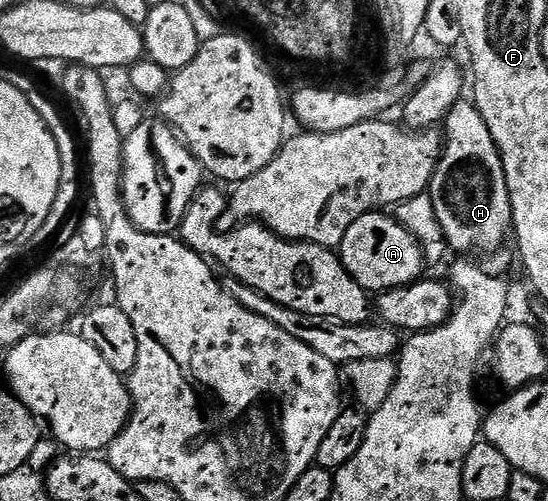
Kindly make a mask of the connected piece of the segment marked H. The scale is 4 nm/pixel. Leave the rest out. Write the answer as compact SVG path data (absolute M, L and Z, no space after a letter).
M461 100L454 106L453 109L447 113L445 119L445 127L447 126L447 134L445 130L445 145L443 153L439 156L439 163L437 168L433 172L433 180L429 187L429 195L432 198L433 210L436 212L437 223L441 226L441 232L444 233L446 243L452 251L460 250L460 255L463 256L479 256L475 254L491 254L494 250L499 250L503 246L503 241L508 241L509 235L512 233L513 227L511 225L511 201L509 200L509 184L505 180L505 168L503 167L503 161L499 155L499 149L497 144L493 140L493 136L489 132L489 128L485 124L485 120L481 116L481 112L476 108L474 101Z

